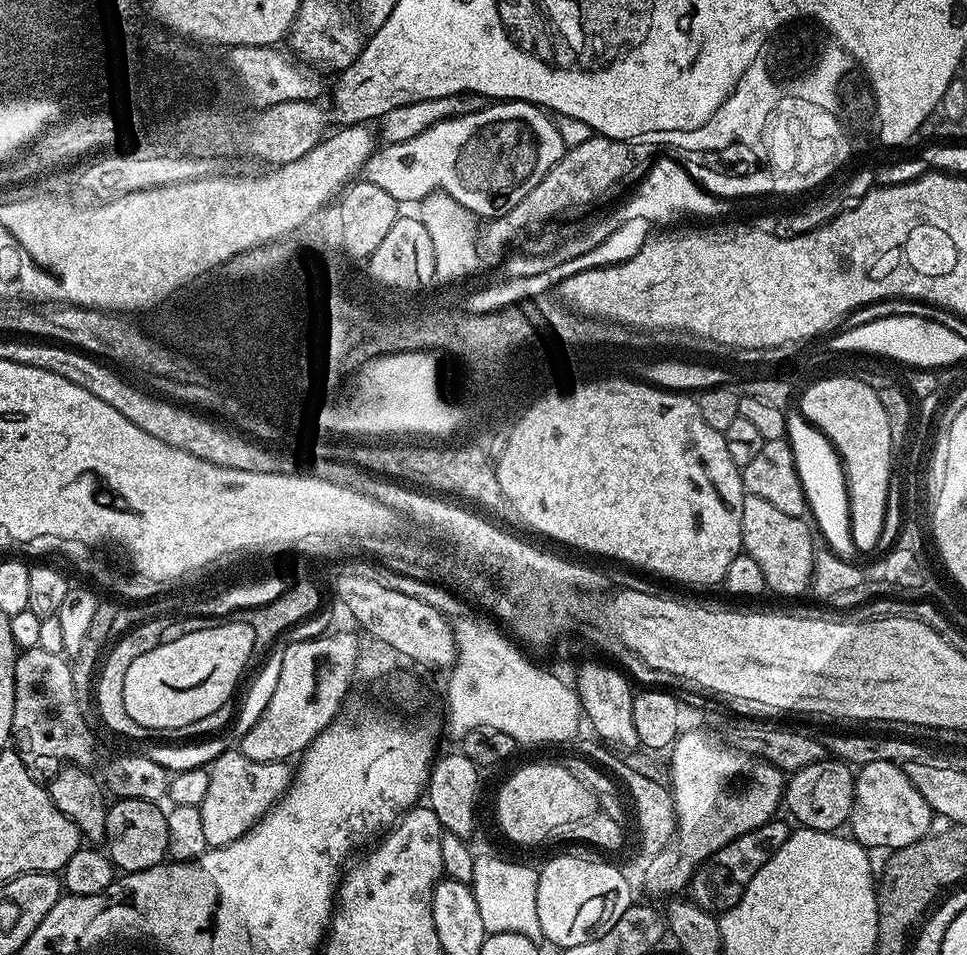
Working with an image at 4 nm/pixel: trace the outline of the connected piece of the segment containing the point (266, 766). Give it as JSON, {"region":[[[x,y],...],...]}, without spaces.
{"region":[[[230,746],[208,768],[210,786],[206,789],[206,798],[200,803],[202,827],[206,833],[209,848],[221,848],[246,834],[259,820],[271,810],[284,796],[292,784],[294,768],[291,763],[254,762],[246,758],[239,747]]]}

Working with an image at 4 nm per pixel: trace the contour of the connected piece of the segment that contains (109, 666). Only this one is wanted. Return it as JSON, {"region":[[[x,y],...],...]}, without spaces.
{"region":[[[163,619],[148,620],[142,624],[129,629],[124,635],[115,641],[116,644],[107,649],[106,655],[103,657],[102,663],[98,668],[98,675],[94,681],[94,712],[104,719],[104,724],[112,732],[117,732],[120,736],[129,736],[132,740],[144,740],[143,742],[152,742],[159,739],[164,742],[192,742],[197,738],[207,737],[208,734],[204,728],[212,730],[212,724],[208,724],[208,720],[202,717],[204,724],[200,724],[197,720],[190,720],[192,728],[186,726],[178,726],[177,728],[157,729],[147,728],[138,722],[134,722],[130,718],[130,714],[126,714],[124,709],[124,683],[126,682],[126,670],[130,670],[130,662],[134,662],[134,658],[142,658],[142,654],[146,654],[150,650],[154,650],[162,642],[162,630],[165,621]]]}

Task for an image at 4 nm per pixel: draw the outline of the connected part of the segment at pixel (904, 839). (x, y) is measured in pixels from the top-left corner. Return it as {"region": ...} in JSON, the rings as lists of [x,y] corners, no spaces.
{"region":[[[890,761],[870,762],[855,773],[854,806],[850,821],[851,839],[869,850],[905,848],[915,840],[923,840],[933,831],[934,813],[922,794],[910,782],[903,767]]]}

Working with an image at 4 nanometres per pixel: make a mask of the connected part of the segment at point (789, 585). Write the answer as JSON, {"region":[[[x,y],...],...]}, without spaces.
{"region":[[[745,495],[742,502],[742,548],[754,562],[758,562],[758,567],[762,569],[762,574],[768,583],[768,592],[777,592],[780,596],[800,596],[803,592],[809,591],[812,582],[812,567],[816,561],[817,549],[812,548],[812,532],[808,529],[809,521],[799,516],[782,514],[775,506],[770,506],[770,502],[762,502],[762,498],[754,498]]]}

